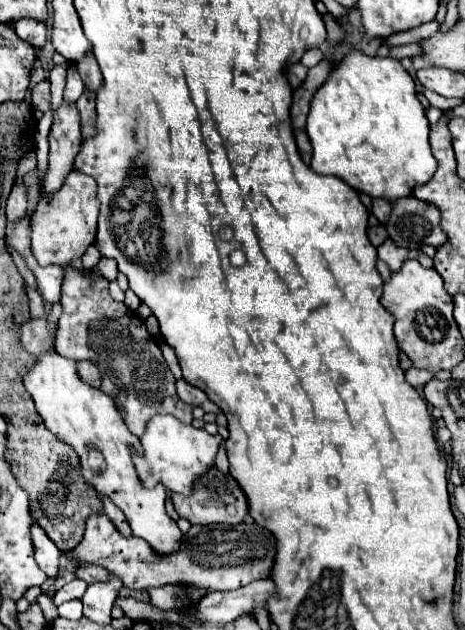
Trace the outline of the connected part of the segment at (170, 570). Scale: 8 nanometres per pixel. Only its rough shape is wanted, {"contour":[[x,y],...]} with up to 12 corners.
{"contour":[[106,513],[68,551],[128,589],[232,591],[268,579],[276,539],[260,525],[192,525],[158,557]]}

